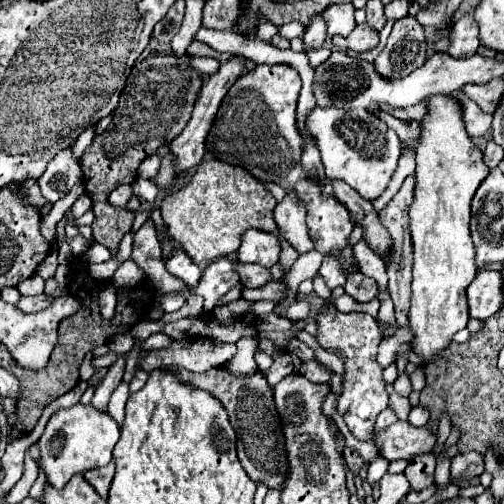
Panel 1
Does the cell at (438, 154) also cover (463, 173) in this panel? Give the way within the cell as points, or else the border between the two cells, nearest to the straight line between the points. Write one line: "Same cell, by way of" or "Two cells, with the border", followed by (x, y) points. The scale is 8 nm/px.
Same cell, by way of (450, 166)

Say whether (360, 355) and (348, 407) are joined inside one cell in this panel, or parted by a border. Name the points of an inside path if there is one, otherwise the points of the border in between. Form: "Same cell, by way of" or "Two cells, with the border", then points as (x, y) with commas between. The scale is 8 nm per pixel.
Same cell, by way of (368, 374), (358, 393)

